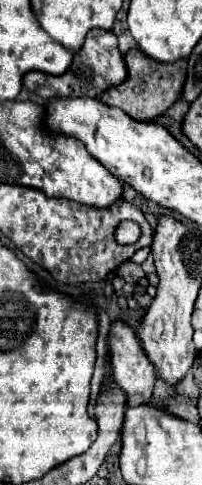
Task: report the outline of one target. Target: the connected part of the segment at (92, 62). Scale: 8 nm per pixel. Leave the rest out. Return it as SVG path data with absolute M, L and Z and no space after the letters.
M93 28L87 34L81 50L73 54L73 62L65 74L51 76L51 74L43 74L43 72L27 72L23 76L23 84L45 100L55 98L55 96L93 96L93 98L97 98L101 92L105 92L111 86L121 84L125 78L127 78L127 66L117 48L117 36L109 30Z

